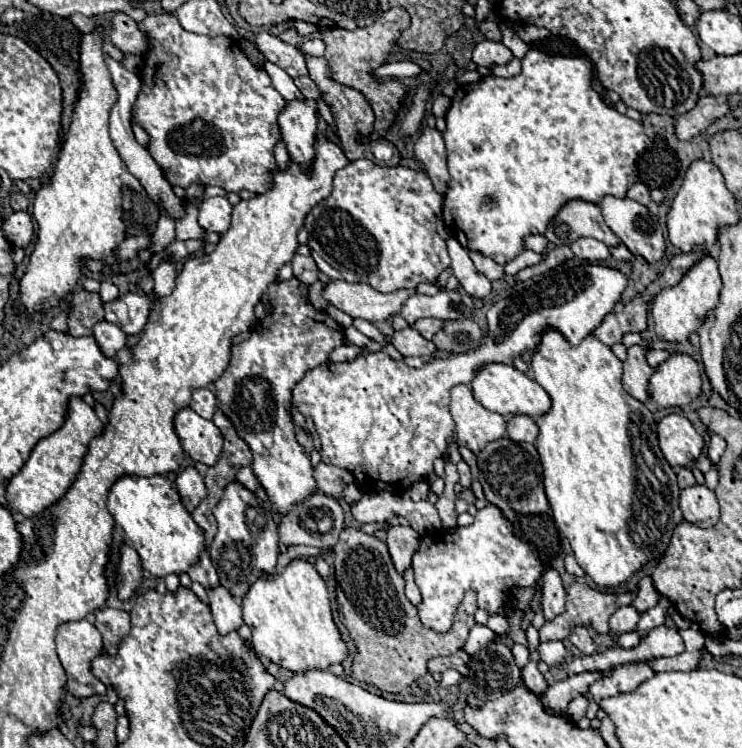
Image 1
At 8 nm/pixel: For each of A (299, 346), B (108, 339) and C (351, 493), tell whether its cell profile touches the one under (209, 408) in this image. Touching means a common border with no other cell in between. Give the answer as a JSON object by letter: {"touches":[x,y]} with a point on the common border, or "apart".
{"A":{"touches":[216,397]},"B":"apart","C":"apart"}

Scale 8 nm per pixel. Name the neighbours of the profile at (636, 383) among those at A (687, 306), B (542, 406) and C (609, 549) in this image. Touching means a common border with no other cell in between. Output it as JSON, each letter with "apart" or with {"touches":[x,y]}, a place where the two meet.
{"A":"apart","B":"apart","C":{"touches":[626,390]}}

